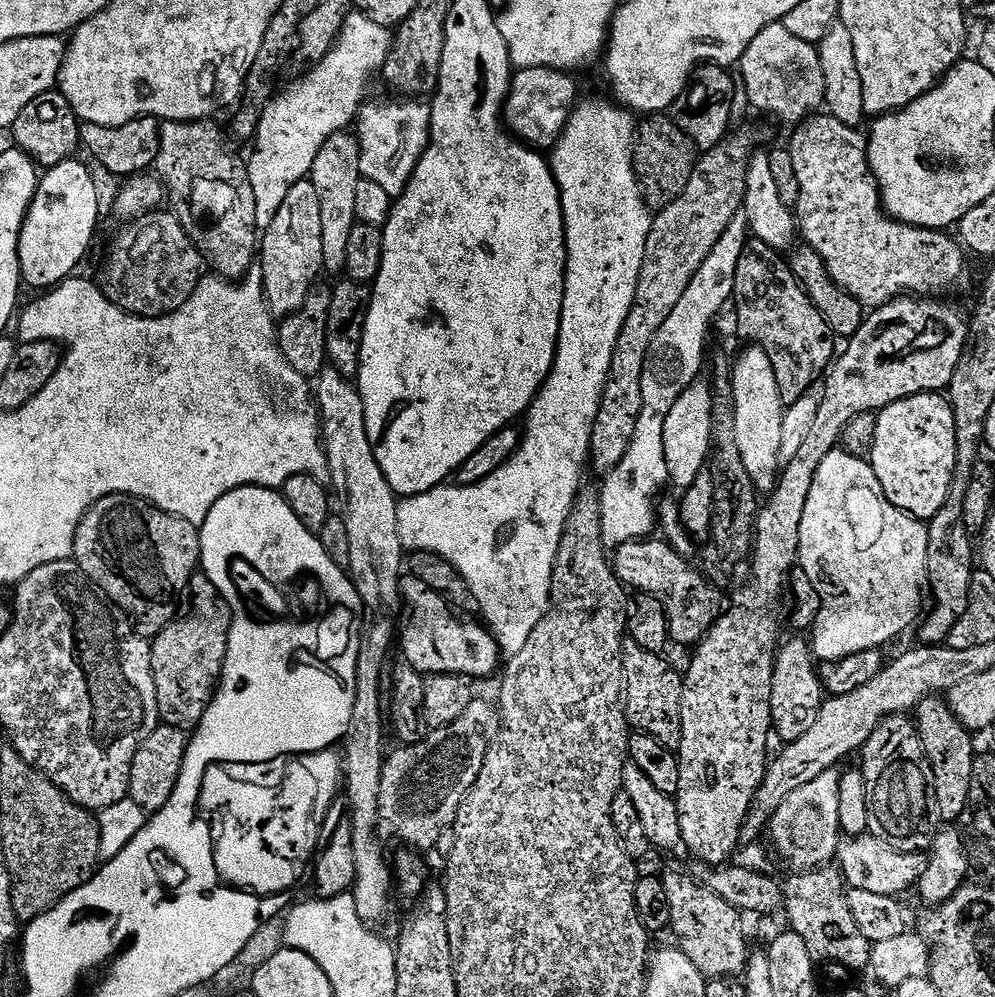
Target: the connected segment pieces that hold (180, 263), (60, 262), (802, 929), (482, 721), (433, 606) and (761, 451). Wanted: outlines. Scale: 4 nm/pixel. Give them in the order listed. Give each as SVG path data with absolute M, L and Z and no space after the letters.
M166 210L148 213L133 221L134 230L128 228L118 233L113 240L106 265L103 266L98 283L110 302L133 316L160 317L176 312L191 297L204 272L204 259L186 234L175 215Z
M63 160L39 177L20 235L20 275L27 287L47 290L69 279L92 244L96 220L102 215L94 194L92 169L78 161Z
M821 866L797 871L788 881L783 881L783 911L788 912L791 931L806 942L813 961L829 960L844 968L867 969L872 963L872 946L858 924L848 901L849 889L844 883L844 874L836 866Z
M473 698L470 706L462 710L462 718L454 718L454 722L450 722L445 728L431 729L417 744L400 746L397 752L389 751L384 762L382 782L378 790L379 835L385 841L386 839L397 840L400 846L407 846L412 850L435 849L441 834L449 831L455 825L458 810L470 786L474 786L484 765L488 747L499 730L500 713L497 705L493 701L491 704L488 700Z
M410 574L401 575L400 600L408 603L412 611L408 616L408 625L405 628L403 625L398 632L398 648L400 646L404 651L403 663L428 676L454 674L469 678L488 676L496 667L501 667L502 653L487 627L480 622L467 624L451 616L445 600L437 592L429 590L426 582L418 582L418 578Z
M748 346L740 357L735 357L732 384L736 407L734 434L738 438L742 463L746 466L746 474L752 476L757 493L771 493L776 486L777 472L782 464L782 418L786 404L780 394L774 366L770 366L770 358L759 346Z

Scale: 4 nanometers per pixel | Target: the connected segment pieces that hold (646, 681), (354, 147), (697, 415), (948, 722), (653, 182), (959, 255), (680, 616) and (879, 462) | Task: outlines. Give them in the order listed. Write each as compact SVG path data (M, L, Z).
M632 639L624 640L624 715L636 732L646 732L662 746L679 749L682 738L682 690L684 681L681 673L675 672L664 661L663 655L648 652Z
M345 130L334 134L318 150L318 158L314 158L310 177L314 190L318 190L318 202L322 210L322 258L323 271L344 272L346 262L346 245L350 240L350 230L358 223L354 214L356 187L362 179L360 174L360 141L351 131Z
M695 382L674 402L674 410L666 414L666 466L669 481L677 484L680 490L688 488L693 482L701 479L703 470L710 460L712 450L712 390L707 383Z
M936 694L916 705L914 723L920 732L920 741L934 774L940 819L944 822L956 822L963 812L965 815L969 811L970 778L974 774L974 762L978 755L977 749L972 749L973 733L964 728L962 722L958 722L958 718L948 707L947 699Z
M648 114L639 121L634 147L632 164L636 168L636 180L640 184L640 193L644 201L653 210L666 207L682 194L686 182L690 182L690 174L698 159L698 149L684 131L679 128L671 115Z
M813 114L804 121L803 124L795 125L792 136L792 144L790 143L790 151L794 158L794 171L798 174L798 202L794 209L794 215L798 221L798 232L802 237L803 243L809 244L814 250L818 250L818 254L822 258L822 262L826 262L826 270L830 270L830 278L834 278L834 282L838 282L838 286L842 286L842 290L846 290L854 298L858 298L858 302L863 304L865 309L871 310L880 308L884 304L908 293L917 298L940 298L945 294L944 288L952 288L964 276L964 256L965 249L962 247L959 239L948 237L949 233L944 230L933 230L930 228L915 228L910 224L904 224L901 220L894 220L887 215L883 204L880 202L880 187L876 185L874 174L870 170L870 162L868 161L868 141L865 133L860 128L851 128L842 122L838 122L838 118L827 114Z
M663 539L631 540L619 545L615 552L610 560L612 571L620 583L633 593L647 594L658 601L668 619L671 643L689 646L699 644L722 615L720 596L716 593L715 586L702 573L695 572L688 565L689 561L675 552L672 545Z
M923 392L879 409L876 421L878 430L874 434L870 463L886 498L898 506L898 510L910 514L915 520L932 520L946 502L956 469L956 427L952 405L943 395Z

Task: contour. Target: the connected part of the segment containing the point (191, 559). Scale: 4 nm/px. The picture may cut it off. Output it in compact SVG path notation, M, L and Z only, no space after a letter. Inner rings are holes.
M107 496L98 501L89 512L82 518L82 522L76 528L76 537L74 538L74 550L72 551L76 564L92 581L93 585L102 593L105 600L122 609L129 620L136 625L141 636L145 638L154 638L165 626L176 617L178 601L183 597L190 578L200 568L200 529L195 524L186 522L182 518L172 516L168 512L155 508L147 500L140 500L136 496Z

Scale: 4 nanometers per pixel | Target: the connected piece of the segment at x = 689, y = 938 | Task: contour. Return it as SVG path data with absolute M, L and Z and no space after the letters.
M680 872L663 873L662 879L672 907L670 932L681 940L679 943L682 945L686 958L690 958L690 962L694 962L694 966L706 978L739 977L748 967L750 955L748 936L744 933L745 917L741 911L709 888L704 888L691 878L686 878L684 872L683 874Z

